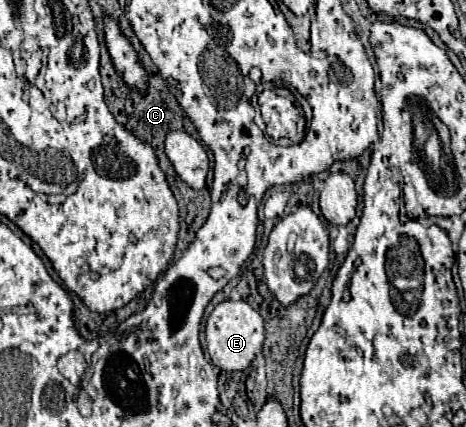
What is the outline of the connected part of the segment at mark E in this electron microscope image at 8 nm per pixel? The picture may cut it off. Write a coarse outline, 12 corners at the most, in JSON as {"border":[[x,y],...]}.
{"border":[[245,300],[205,324],[211,362],[245,370],[263,346],[263,318]]}

